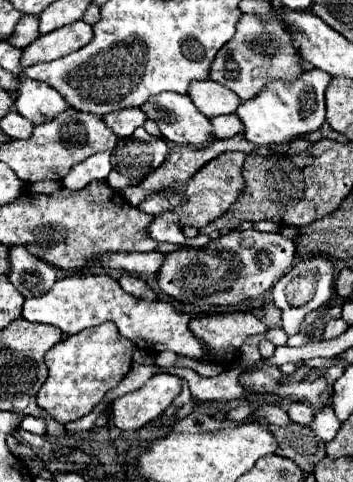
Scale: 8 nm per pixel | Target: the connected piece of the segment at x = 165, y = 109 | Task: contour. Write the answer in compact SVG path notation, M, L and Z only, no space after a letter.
M163 92L147 100L141 110L157 122L161 136L175 144L205 144L213 140L213 126L203 116L189 96Z

